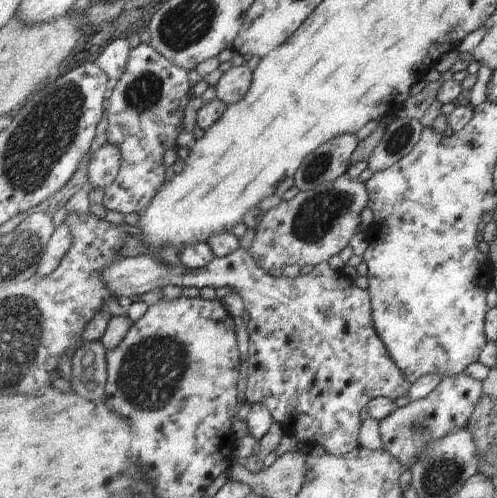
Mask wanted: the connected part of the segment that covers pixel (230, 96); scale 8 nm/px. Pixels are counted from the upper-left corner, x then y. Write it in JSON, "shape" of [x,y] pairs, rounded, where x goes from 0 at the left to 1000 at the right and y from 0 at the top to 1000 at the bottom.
{"shape":[[[493,131],[467,133],[443,153],[431,173],[435,197],[455,213],[481,205],[501,177],[505,155],[507,145]]]}

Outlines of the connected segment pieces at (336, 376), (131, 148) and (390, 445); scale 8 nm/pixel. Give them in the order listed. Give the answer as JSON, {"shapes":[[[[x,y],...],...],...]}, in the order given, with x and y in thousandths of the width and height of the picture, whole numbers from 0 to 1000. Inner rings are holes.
{"shapes":[[[[479,496],[449,518],[431,516],[416,534],[376,538],[308,522],[308,512],[252,516],[207,542],[207,562],[231,596],[296,598],[304,582],[348,570],[360,578],[467,578],[489,604],[501,643],[493,651],[499,675],[495,721],[495,779],[489,807],[525,809],[537,819],[547,847],[561,849],[573,873],[626,900],[642,894],[654,910],[682,916],[720,898],[718,873],[726,819],[755,797],[815,795],[825,769],[791,731],[746,651],[746,616],[734,580],[710,572],[690,544],[670,542],[656,526],[636,530],[620,550],[596,556],[549,556],[525,542],[499,502]]],[[[302,86],[266,98],[256,145],[217,197],[215,285],[243,301],[239,353],[211,378],[207,412],[215,422],[260,430],[292,426],[332,369],[328,309],[352,295],[368,257],[368,225],[380,209],[380,149],[344,124]]],[[[932,747],[899,755],[851,799],[797,817],[783,835],[761,843],[767,902],[795,920],[813,942],[821,942],[839,916],[859,900],[863,884],[883,884],[924,859],[938,855],[956,811],[968,799],[968,771]]]]}

